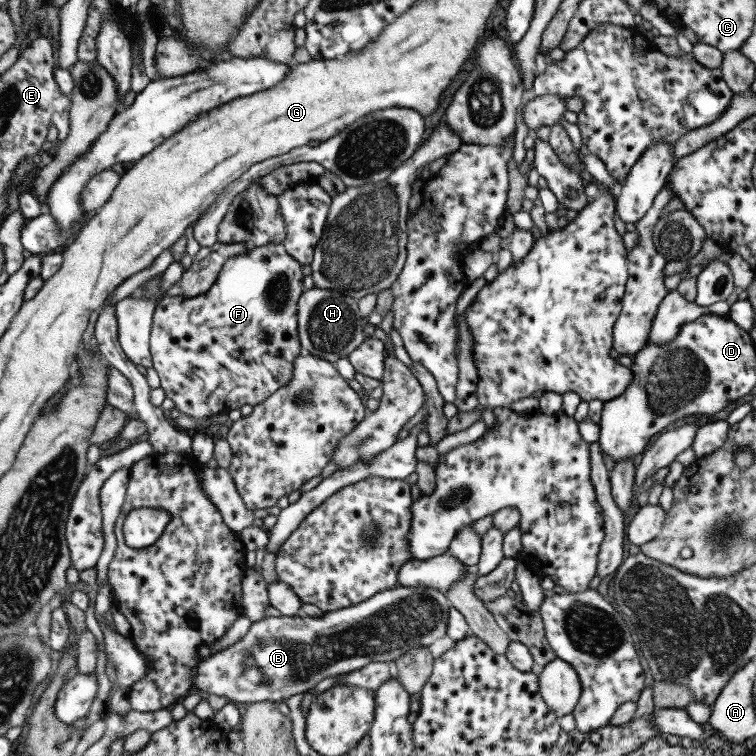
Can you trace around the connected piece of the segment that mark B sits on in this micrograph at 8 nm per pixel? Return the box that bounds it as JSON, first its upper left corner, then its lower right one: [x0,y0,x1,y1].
[194,585,451,703]

